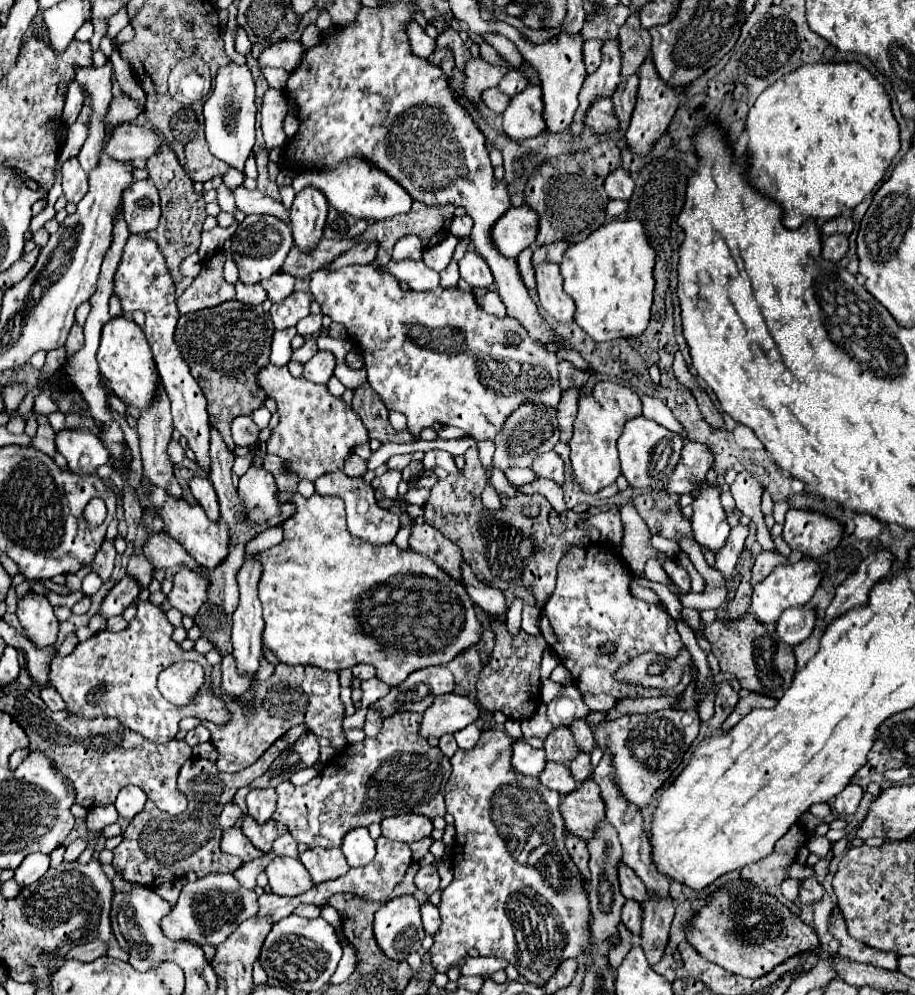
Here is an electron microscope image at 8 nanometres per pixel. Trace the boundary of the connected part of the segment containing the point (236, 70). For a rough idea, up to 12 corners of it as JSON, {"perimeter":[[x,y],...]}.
{"perimeter":[[230,61],[202,109],[210,153],[242,173],[256,85]]}

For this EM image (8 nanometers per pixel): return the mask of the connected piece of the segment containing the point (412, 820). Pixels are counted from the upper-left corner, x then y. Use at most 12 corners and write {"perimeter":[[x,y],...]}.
{"perimeter":[[416,813],[388,817],[382,835],[414,843],[432,833],[432,821]]}

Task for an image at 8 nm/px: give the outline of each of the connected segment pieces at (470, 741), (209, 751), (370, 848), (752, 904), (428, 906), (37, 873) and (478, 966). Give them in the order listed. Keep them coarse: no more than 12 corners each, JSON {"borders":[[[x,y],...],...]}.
{"borders":[[[478,725],[454,733],[460,749],[472,749],[480,737]],[[202,743],[192,749],[194,757],[218,759],[218,751],[212,743]],[[366,827],[346,833],[342,851],[350,867],[374,859],[376,843]],[[736,879],[708,897],[688,941],[762,977],[818,935],[776,897]],[[432,903],[422,905],[428,935],[438,933],[440,913]],[[30,853],[16,869],[20,887],[38,881],[50,867],[50,855]],[[468,957],[462,975],[504,971],[508,961],[498,957]]]}

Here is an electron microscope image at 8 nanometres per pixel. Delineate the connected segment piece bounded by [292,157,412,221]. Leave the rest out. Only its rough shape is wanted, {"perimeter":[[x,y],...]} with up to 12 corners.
{"perimeter":[[362,157],[326,173],[298,173],[356,219],[408,213],[412,197]]}

